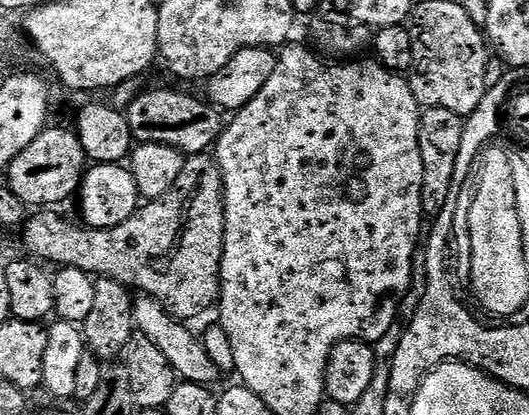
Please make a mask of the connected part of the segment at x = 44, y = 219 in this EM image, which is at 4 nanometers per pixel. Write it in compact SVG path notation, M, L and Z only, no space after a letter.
M208 152L194 153L179 171L179 179L161 197L146 200L127 223L114 229L91 229L84 224L72 225L57 211L37 211L26 220L23 232L28 249L36 260L53 267L78 269L90 275L113 277L126 287L138 285L142 294L164 303L178 319L197 317L204 309L218 304L221 296L221 260L225 246L225 188L216 156Z

